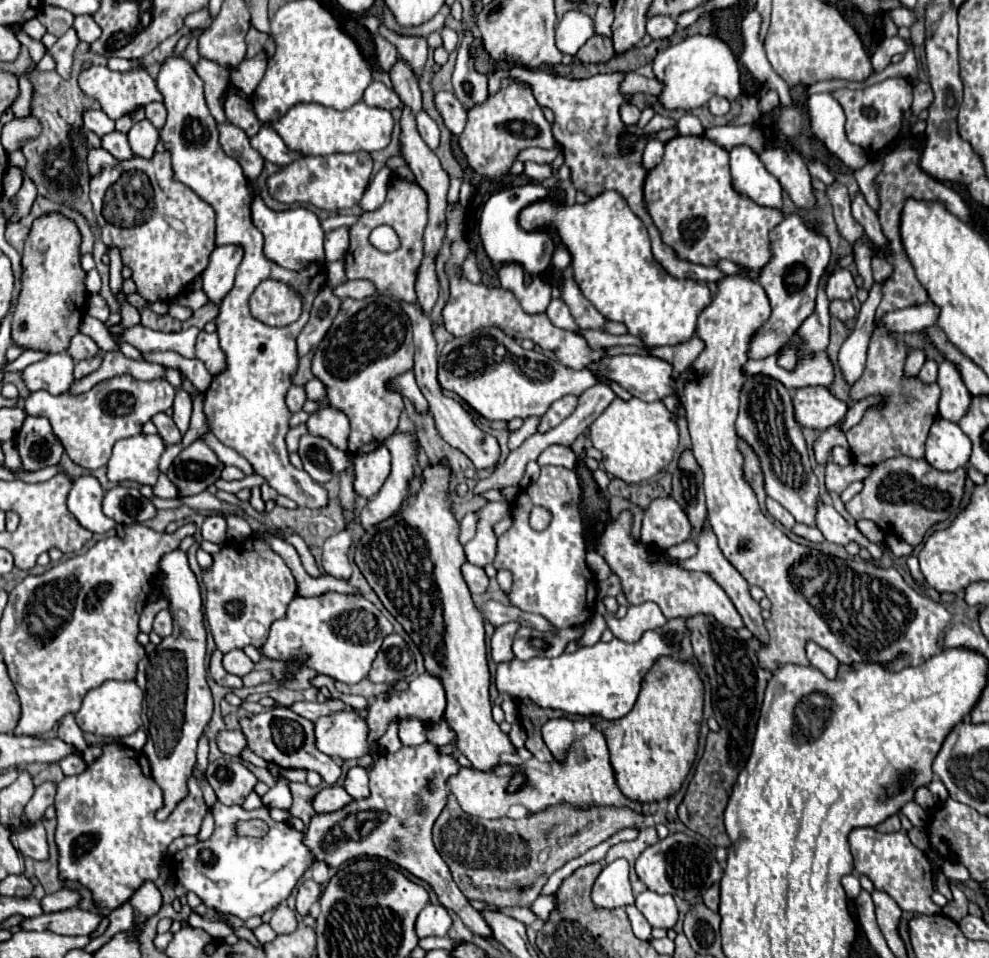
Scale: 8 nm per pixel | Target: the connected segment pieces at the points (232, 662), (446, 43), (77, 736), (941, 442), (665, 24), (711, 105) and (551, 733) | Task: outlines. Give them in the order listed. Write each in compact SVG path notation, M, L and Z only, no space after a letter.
M230 650L228 654L224 654L224 668L230 674L244 676L244 674L252 672L254 662L244 654L244 650Z
M444 27L441 31L441 37L443 46L448 53L451 53L456 49L458 44L458 34L454 30Z
M66 714L60 724L58 724L58 738L64 742L74 744L78 750L86 748L86 742L82 738L82 730L78 728L78 724L74 722L74 714Z
M936 418L926 440L926 462L940 472L954 472L968 464L970 452L970 438L960 430L960 426Z
M654 16L646 24L646 32L652 36L652 40L662 40L672 36L676 30L676 20L668 16Z
M712 96L710 102L708 102L708 110L714 116L724 116L730 110L730 102L726 98L722 98L722 96Z
M554 718L542 726L542 738L556 758L564 758L568 744L574 740L574 722L568 718Z

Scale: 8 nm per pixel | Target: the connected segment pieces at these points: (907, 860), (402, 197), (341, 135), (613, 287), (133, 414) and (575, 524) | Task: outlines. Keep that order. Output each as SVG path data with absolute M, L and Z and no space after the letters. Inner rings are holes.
M854 828L848 836L850 850L854 856L854 868L868 876L878 890L888 892L902 910L910 912L940 912L930 900L934 892L934 872L922 850L918 850L904 830L892 834L880 834L874 828Z
M392 178L386 202L374 212L364 212L358 218L358 222L350 228L350 248L348 248L346 258L344 258L348 280L362 280L362 278L370 280L376 286L376 294L390 296L392 300L398 300L398 302L414 304L416 302L416 294L414 294L416 270L422 262L422 234L424 234L424 228L428 224L426 206L428 206L426 194L418 184ZM380 224L392 226L396 230L396 234L400 236L402 246L396 252L384 254L368 242L372 228L376 228Z
M310 102L310 104L294 104L282 118L268 122L266 126L274 128L284 140L284 144L294 152L330 156L336 152L356 152L356 150L374 152L386 148L390 144L394 120L388 110L372 108L364 102L358 102L342 112Z
M604 190L586 204L572 206L538 200L538 204L530 204L520 212L520 224L528 232L554 230L572 256L574 280L578 280L582 294L606 320L622 322L630 334L640 336L650 348L690 340L698 312L710 304L706 284L676 280L662 270L652 258L646 226L614 190Z
M116 376L108 382L94 386L88 394L60 394L52 396L44 390L34 392L26 398L24 412L30 416L46 416L54 428L56 438L62 442L66 454L82 468L96 470L106 466L114 442L130 436L138 436L144 422L154 414L164 412L172 406L176 390L166 380L142 382L132 376Z
M542 466L540 478L526 486L510 504L512 526L498 538L498 554L494 566L508 568L514 576L510 588L510 602L524 612L544 616L554 628L582 626L592 618L596 606L596 580L586 566L586 544L580 516L580 484L574 470L560 466ZM532 506L544 506L552 514L552 522L546 530L536 532L528 524Z

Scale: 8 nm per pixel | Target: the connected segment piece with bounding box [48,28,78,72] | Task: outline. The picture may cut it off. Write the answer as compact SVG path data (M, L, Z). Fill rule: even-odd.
M70 28L64 36L58 38L58 42L56 42L52 48L48 48L48 54L50 54L50 56L54 58L54 62L56 62L57 72L71 71L76 44L78 44L78 36L76 36L76 32Z

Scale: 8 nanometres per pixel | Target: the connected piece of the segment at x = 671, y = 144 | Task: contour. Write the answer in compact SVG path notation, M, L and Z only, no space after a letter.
M674 136L666 142L662 162L652 168L644 182L646 210L660 230L662 242L670 246L678 258L702 266L718 266L720 260L732 260L752 272L760 272L770 262L770 230L782 222L784 212L780 208L766 208L754 204L754 200L734 192L730 182L728 150L714 144L706 136Z

